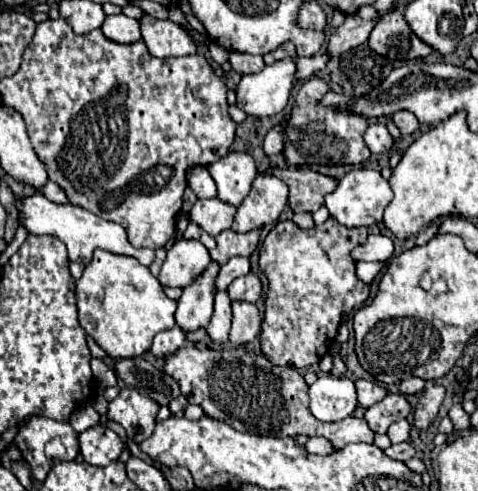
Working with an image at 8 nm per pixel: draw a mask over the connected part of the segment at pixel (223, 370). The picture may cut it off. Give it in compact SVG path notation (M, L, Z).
M184 346L178 348L174 354L164 358L164 370L168 376L178 380L182 396L188 398L190 404L198 404L210 418L222 420L234 426L238 432L258 434L258 436L324 436L330 440L334 450L342 450L350 442L374 442L374 432L370 430L366 418L344 418L342 422L318 422L308 410L308 384L292 366L276 366L264 354L252 354L248 350L230 348L230 350L212 350L212 348L198 348L198 346Z

